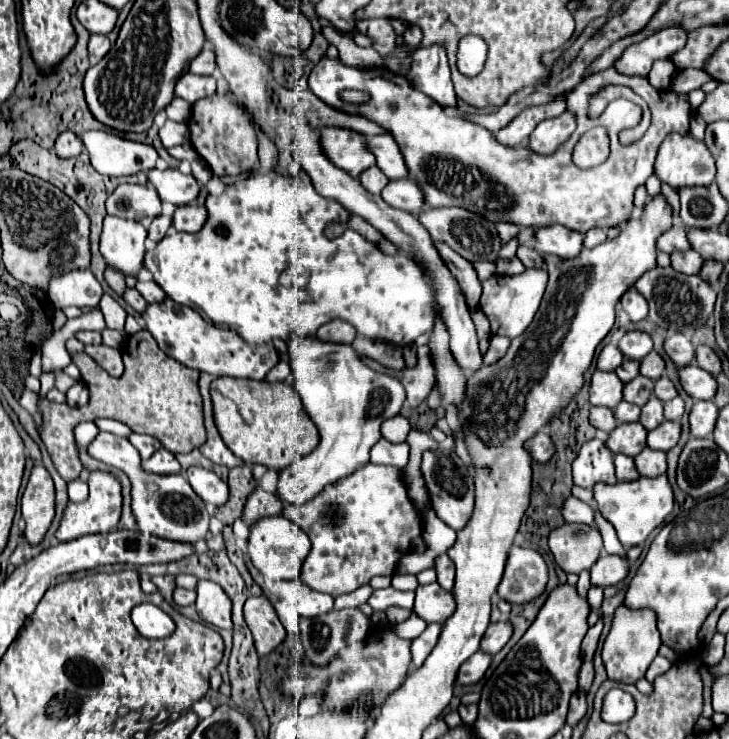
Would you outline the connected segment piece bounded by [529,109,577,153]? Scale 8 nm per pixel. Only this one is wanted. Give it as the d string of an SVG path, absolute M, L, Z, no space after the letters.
M567 109L559 117L541 121L537 129L531 133L529 147L537 153L553 153L553 149L557 149L557 145L561 145L561 141L565 141L575 131L575 127L575 113Z

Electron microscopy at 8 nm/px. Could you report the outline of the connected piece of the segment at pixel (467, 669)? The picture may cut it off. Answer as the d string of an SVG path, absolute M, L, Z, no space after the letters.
M477 651L473 657L469 657L459 667L459 671L457 671L457 683L459 685L473 685L473 683L477 683L485 675L489 663L491 663L491 655Z

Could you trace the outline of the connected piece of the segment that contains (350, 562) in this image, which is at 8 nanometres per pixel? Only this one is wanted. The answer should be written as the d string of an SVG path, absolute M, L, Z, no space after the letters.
M365 463L357 469L357 473L325 485L323 491L305 505L285 503L281 515L297 523L311 539L311 551L301 567L299 579L307 587L331 597L353 593L355 589L367 585L375 575L393 575L399 559L413 549L413 541L421 535L421 515L417 505L407 497L403 471L399 467L383 467L373 463Z

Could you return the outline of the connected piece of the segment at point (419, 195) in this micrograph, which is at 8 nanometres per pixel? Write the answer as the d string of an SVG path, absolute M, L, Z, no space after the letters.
M415 177L405 179L393 179L387 183L387 187L381 191L381 197L387 205L407 211L411 215L419 215L419 211L425 205L425 195L417 183Z

